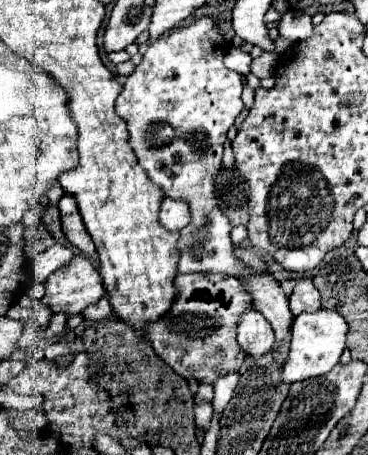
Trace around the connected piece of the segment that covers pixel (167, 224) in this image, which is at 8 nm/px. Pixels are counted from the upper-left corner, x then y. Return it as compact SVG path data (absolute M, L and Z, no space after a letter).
M164 198L160 208L160 222L166 230L182 230L190 224L190 208L184 200Z

